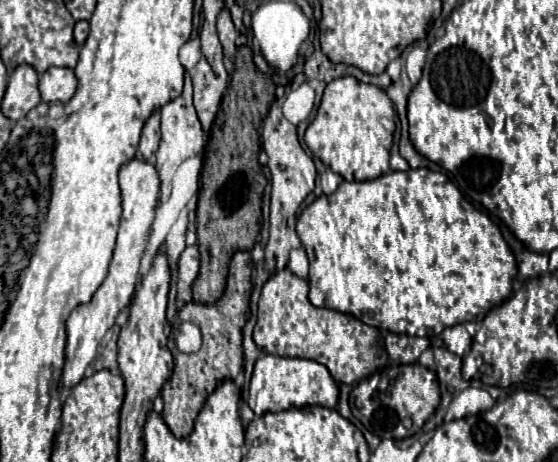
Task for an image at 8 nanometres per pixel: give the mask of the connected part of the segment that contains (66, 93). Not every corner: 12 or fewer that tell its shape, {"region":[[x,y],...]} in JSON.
{"region":[[50,67],[38,83],[44,103],[68,103],[78,81],[66,67]]}

